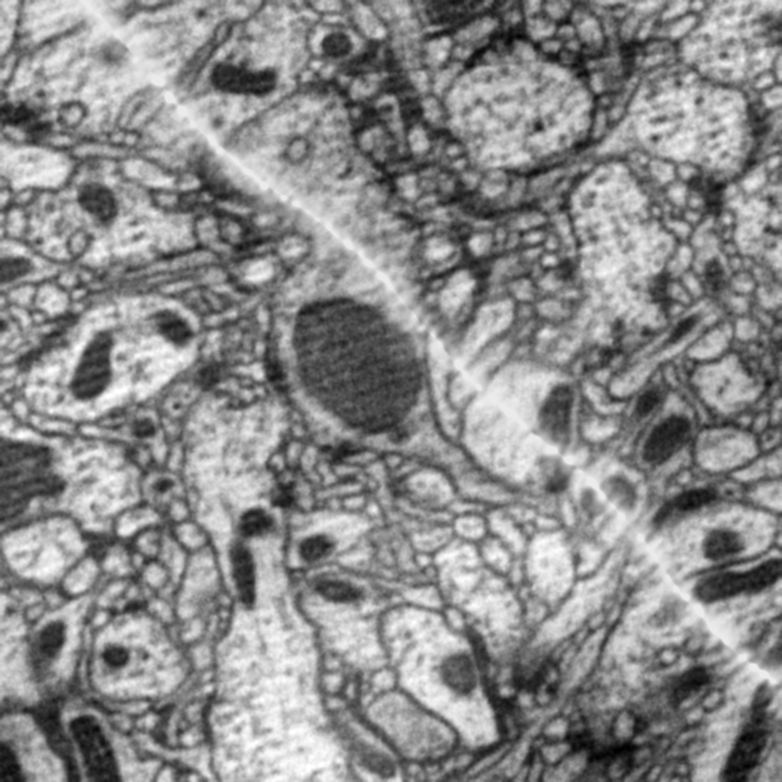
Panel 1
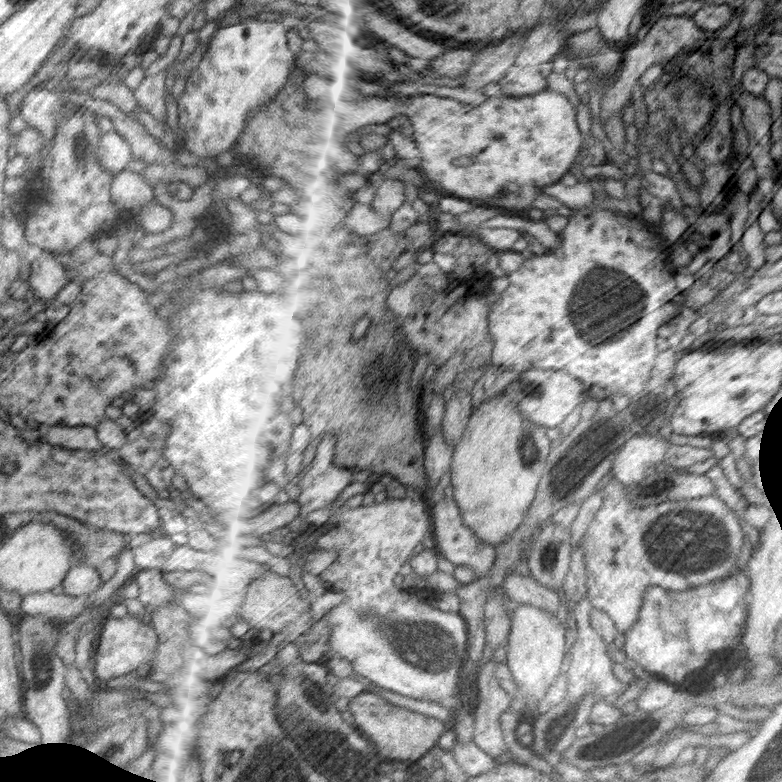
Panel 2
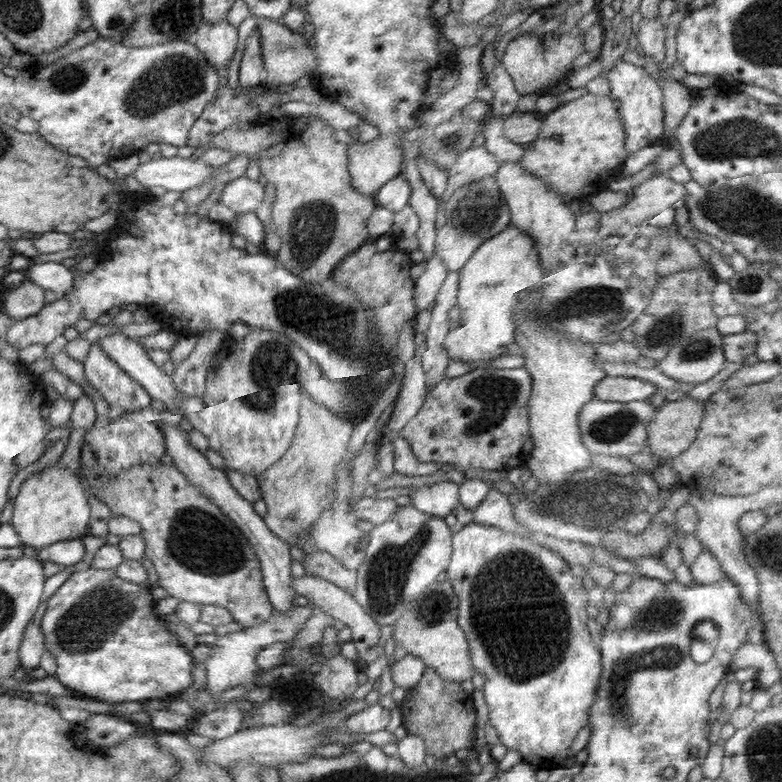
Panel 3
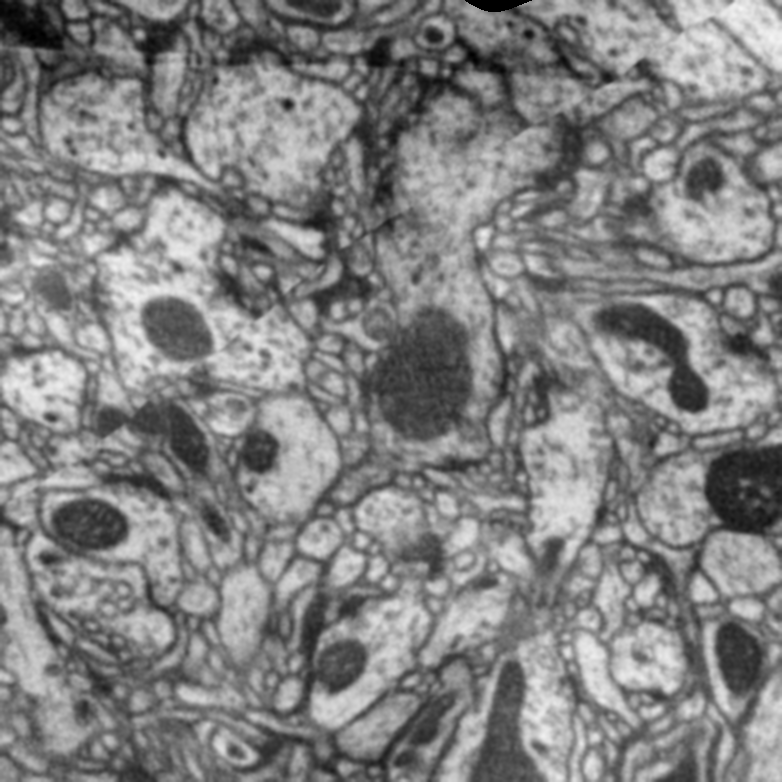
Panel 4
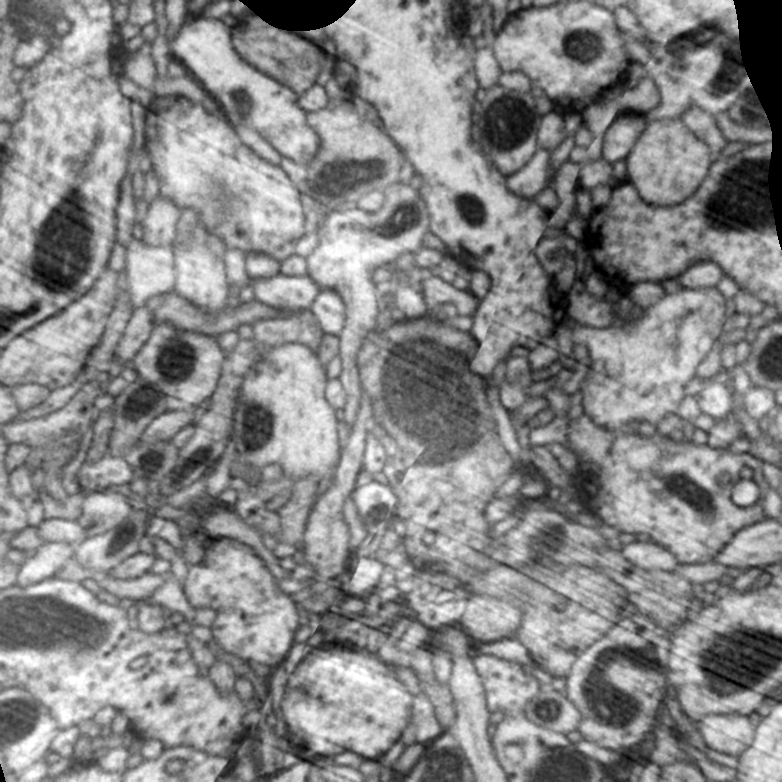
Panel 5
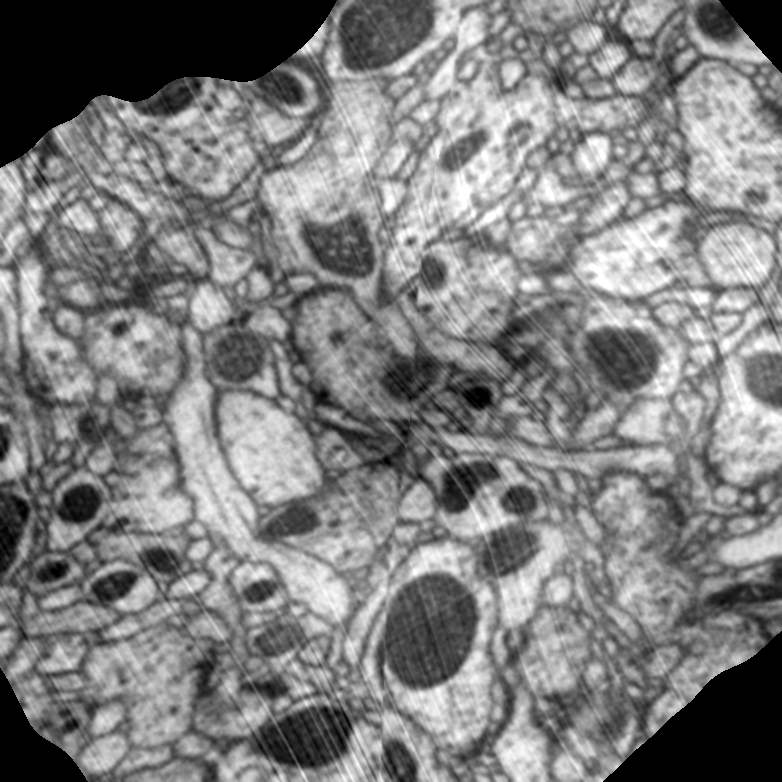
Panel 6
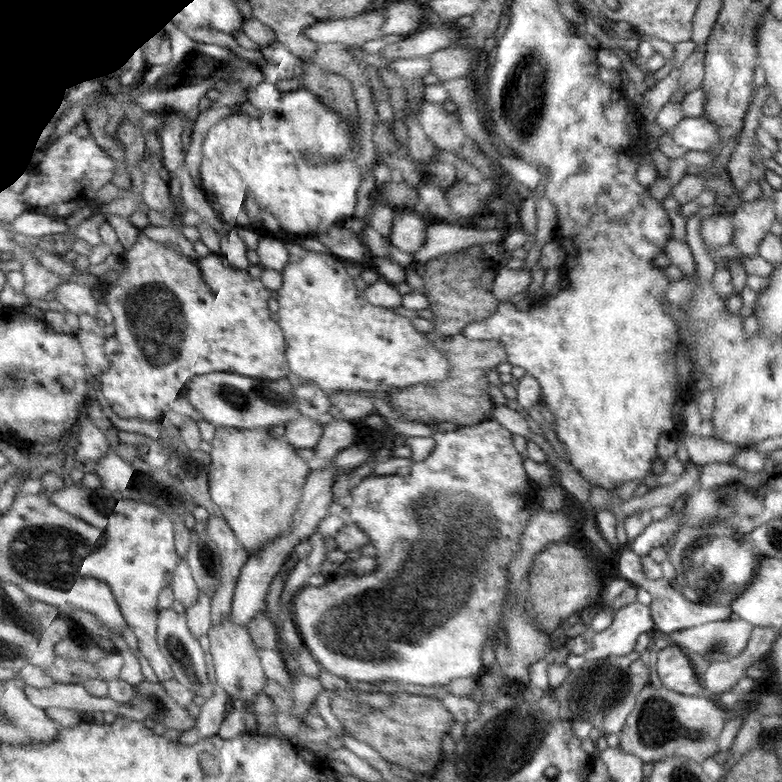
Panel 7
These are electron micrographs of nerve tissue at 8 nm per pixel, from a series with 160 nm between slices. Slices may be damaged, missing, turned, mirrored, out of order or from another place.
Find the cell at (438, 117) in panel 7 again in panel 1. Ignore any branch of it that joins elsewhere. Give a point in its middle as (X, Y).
(515, 110)

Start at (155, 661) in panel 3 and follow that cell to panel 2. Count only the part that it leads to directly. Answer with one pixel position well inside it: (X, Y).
(123, 645)

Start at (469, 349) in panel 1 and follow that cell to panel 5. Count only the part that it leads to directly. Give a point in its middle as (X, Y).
(350, 242)

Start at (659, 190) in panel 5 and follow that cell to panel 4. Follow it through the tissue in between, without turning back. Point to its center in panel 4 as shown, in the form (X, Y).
(737, 563)

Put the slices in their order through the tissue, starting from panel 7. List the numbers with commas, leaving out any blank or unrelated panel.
7, 2, 4, 1, 5, 6, 3

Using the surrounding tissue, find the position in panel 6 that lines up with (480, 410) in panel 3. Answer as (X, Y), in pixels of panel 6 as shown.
(328, 512)

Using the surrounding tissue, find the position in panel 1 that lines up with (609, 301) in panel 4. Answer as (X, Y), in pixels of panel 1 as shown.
(168, 300)

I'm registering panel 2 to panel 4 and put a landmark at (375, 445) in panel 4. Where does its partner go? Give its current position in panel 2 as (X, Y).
(422, 436)

